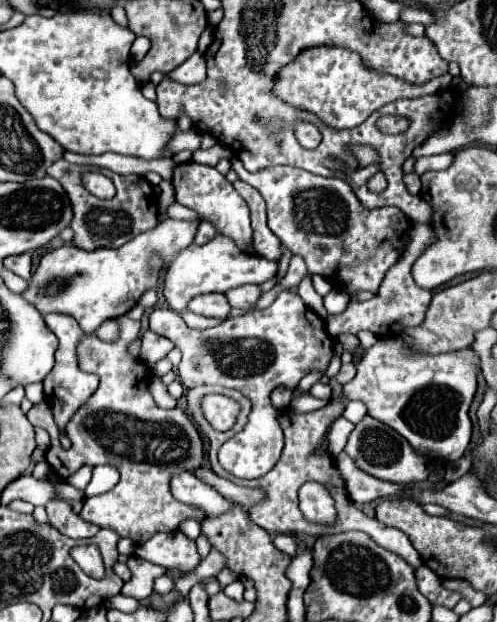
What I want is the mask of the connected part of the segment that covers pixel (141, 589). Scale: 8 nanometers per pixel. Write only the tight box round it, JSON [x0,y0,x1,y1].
[122,556,166,600]

